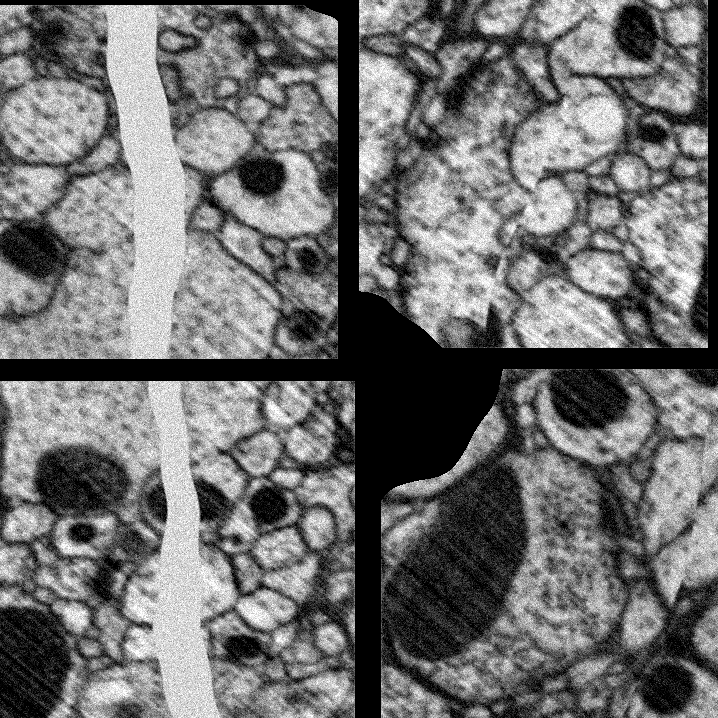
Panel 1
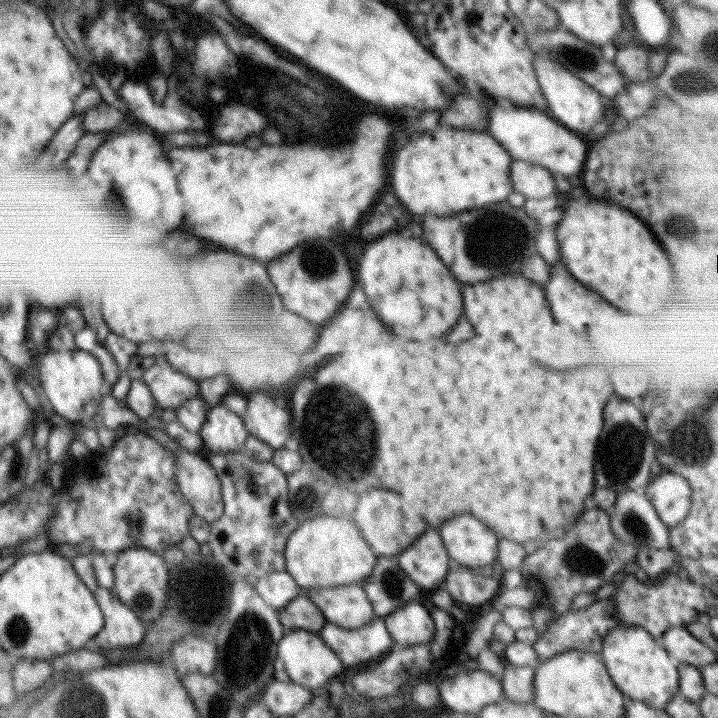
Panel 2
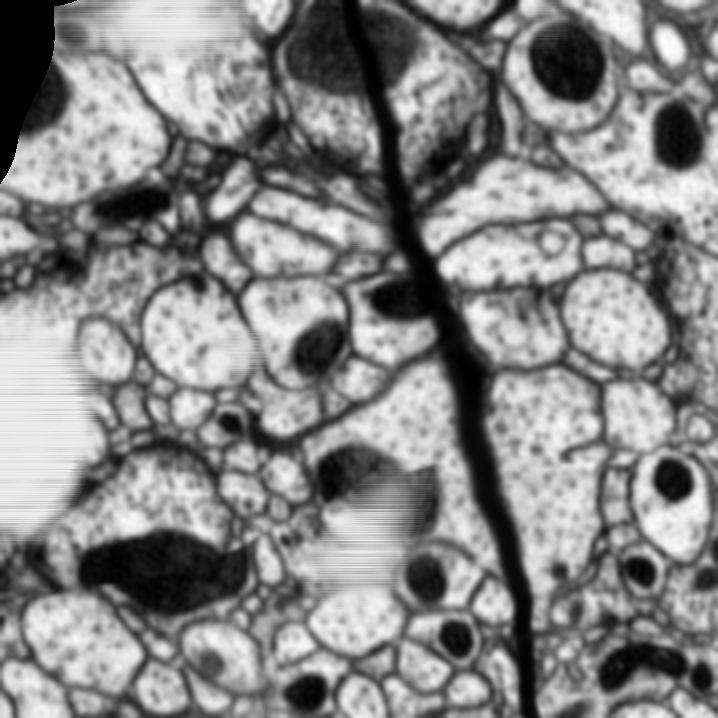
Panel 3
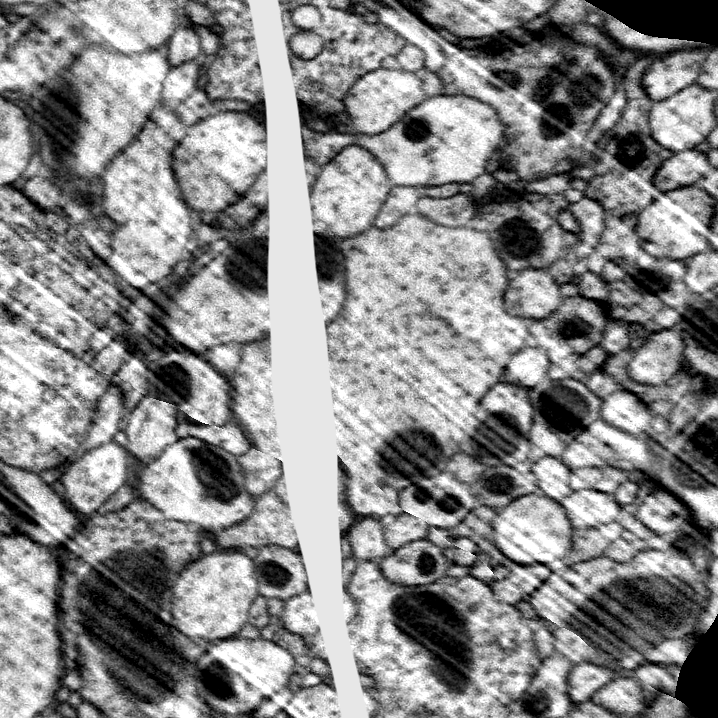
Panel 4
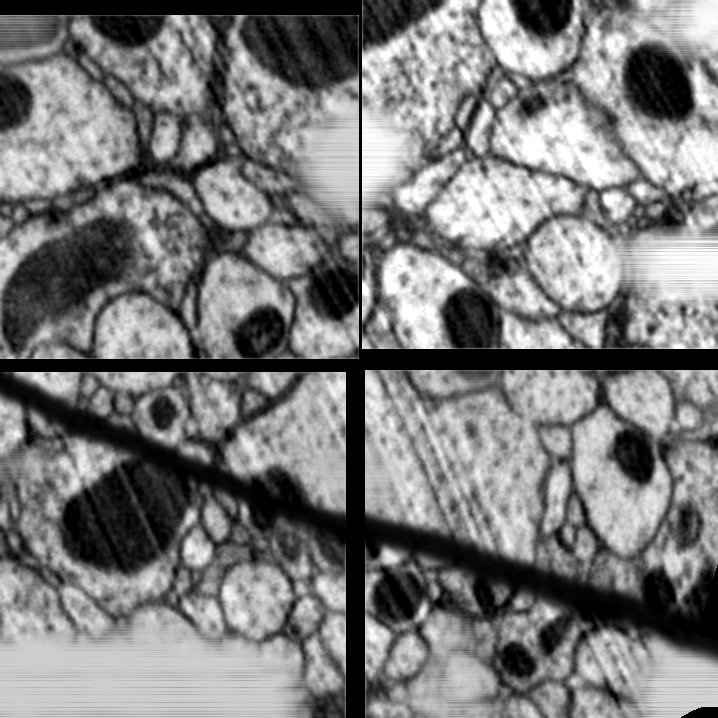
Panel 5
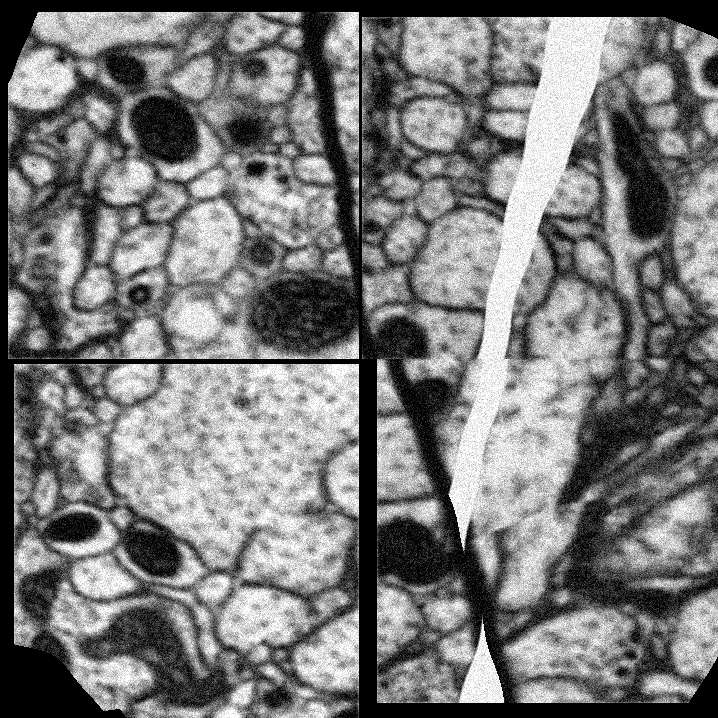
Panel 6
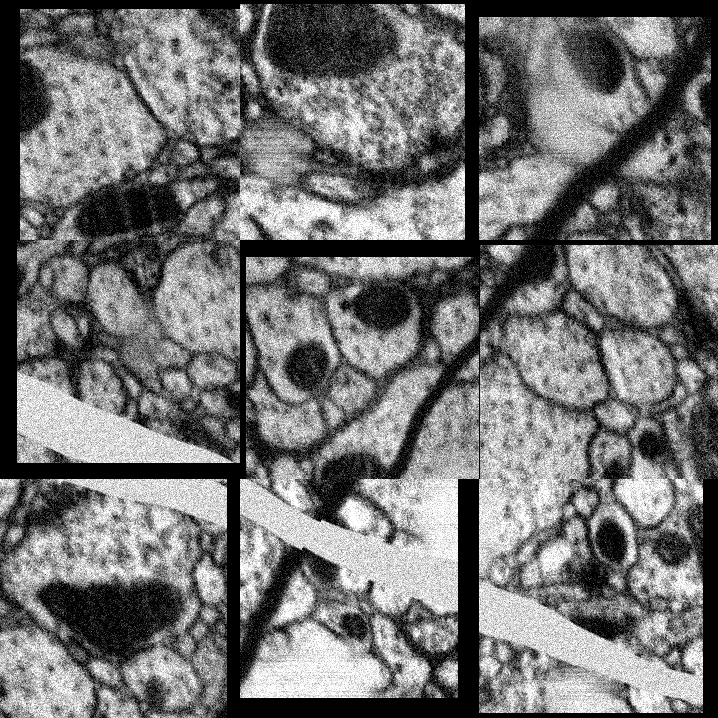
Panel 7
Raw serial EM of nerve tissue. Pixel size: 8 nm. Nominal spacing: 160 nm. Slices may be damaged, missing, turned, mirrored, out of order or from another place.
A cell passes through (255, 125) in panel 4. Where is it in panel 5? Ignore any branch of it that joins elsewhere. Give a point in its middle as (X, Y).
(578, 264)

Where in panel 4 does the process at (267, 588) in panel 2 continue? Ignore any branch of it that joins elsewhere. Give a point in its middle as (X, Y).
(522, 579)

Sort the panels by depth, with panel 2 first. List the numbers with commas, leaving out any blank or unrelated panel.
2, 6, 7, 3, 1, 5, 4

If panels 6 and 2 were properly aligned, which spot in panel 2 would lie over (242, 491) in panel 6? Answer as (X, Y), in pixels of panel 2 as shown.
(521, 400)

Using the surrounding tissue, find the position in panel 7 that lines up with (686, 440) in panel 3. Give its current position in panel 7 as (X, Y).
(689, 400)

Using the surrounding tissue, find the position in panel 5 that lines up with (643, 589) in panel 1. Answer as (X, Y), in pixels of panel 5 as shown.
(429, 172)

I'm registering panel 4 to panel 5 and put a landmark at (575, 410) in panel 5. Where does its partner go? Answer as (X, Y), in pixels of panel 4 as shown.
(373, 169)

